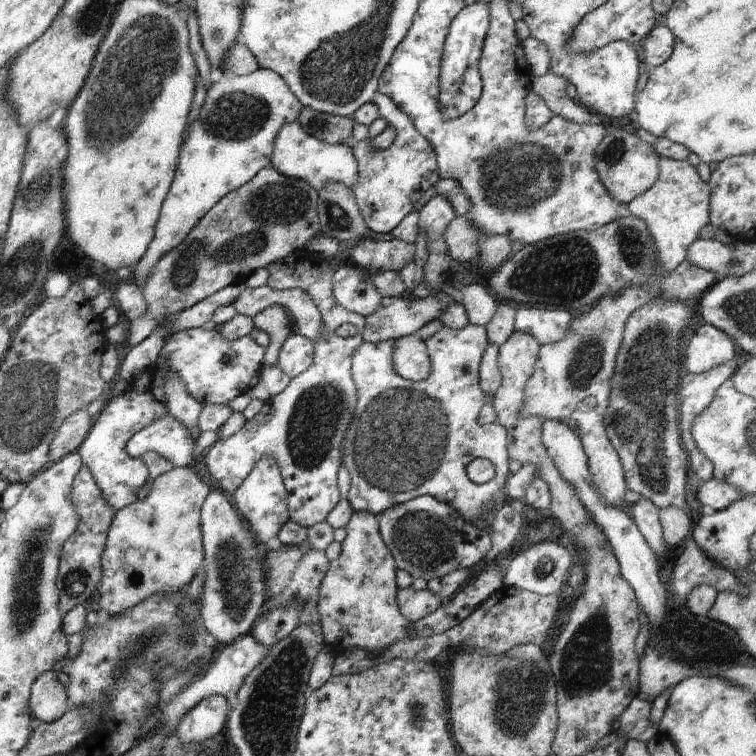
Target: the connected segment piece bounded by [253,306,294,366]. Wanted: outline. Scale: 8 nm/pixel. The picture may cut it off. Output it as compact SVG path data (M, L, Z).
M271 306L253 316L254 327L262 330L269 338L269 345L265 348L264 365L277 366L280 348L294 331L294 327L288 322L289 318L284 311L281 306Z

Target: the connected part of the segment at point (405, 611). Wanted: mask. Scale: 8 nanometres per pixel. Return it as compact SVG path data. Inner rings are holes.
M412 587L403 588L397 594L398 608L408 622L414 623L440 608L440 598L430 590L416 592Z

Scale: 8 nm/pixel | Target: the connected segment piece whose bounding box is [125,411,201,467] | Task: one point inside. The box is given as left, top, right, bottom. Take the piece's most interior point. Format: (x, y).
(166, 436)

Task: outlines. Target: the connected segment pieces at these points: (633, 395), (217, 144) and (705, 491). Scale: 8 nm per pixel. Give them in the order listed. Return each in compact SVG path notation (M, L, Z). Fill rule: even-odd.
M659 296L633 310L626 319L622 344L616 357L616 368L610 380L609 405L605 412L605 429L614 450L623 464L627 488L651 500L658 509L678 507L688 510L686 504L686 475L689 456L680 436L678 388L684 369L680 355L682 330L692 322L691 305L664 300Z
M256 69L254 72L247 74L247 75L232 75L226 74L224 78L219 80L218 82L213 82L212 86L207 89L206 97L204 100L204 104L200 110L199 117L189 125L189 117L188 122L186 122L186 129L188 129L188 136L182 142L182 146L180 146L180 156L178 160L178 166L176 166L176 176L174 176L174 180L169 188L168 194L164 199L161 213L159 216L159 221L156 224L154 238L152 242L150 242L148 246L148 250L144 252L144 256L140 258L140 262L136 264L132 268L132 274L130 280L136 284L136 286L144 286L144 282L148 280L148 276L152 274L152 268L154 268L154 264L164 256L164 254L168 254L170 250L174 250L174 248L178 248L180 244L182 244L182 240L192 232L192 229L206 214L208 214L209 210L212 210L212 207L217 203L220 202L221 198L224 198L224 195L232 192L234 190L238 190L241 186L244 186L246 182L250 182L262 168L265 166L271 166L271 156L274 150L274 140L276 140L276 136L278 136L278 132L280 132L280 128L284 126L284 124L288 124L288 122L294 122L297 120L298 116L300 116L300 111L302 110L302 105L300 101L290 92L288 86L286 86L286 82L284 79L279 75L276 74L273 70L270 69Z
M712 477L708 482L700 483L696 494L698 500L715 511L724 510L730 504L742 500L743 495L728 482Z

